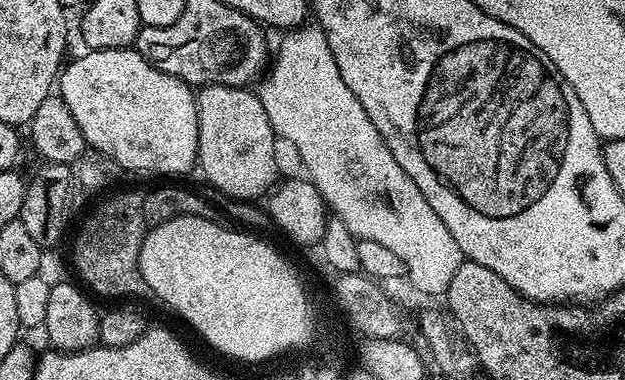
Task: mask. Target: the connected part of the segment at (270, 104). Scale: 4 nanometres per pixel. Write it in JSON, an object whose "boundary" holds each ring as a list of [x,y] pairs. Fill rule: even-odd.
{"boundary":[[[303,24],[286,31],[281,38],[269,75],[262,79],[263,86],[257,90],[274,135],[277,137],[285,130],[285,142],[293,148],[301,146],[299,150],[305,150],[303,158],[309,158],[309,134],[313,134],[313,170],[317,170],[317,180],[312,184],[318,192],[325,190],[322,196],[326,204],[333,202],[329,210],[334,215],[339,210],[345,214],[343,224],[349,222],[347,228],[353,226],[351,233],[357,230],[354,238],[369,234],[367,240],[377,238],[376,243],[395,252],[403,260],[407,278],[413,281],[415,289],[425,294],[444,295],[451,276],[455,276],[463,261],[455,236],[447,232],[447,224],[435,216],[431,204],[427,204],[427,200],[421,202],[423,192],[417,194],[419,188],[415,182],[399,167],[387,146],[377,146],[377,138],[361,138],[361,146],[357,146],[357,166],[345,166],[349,174],[361,174],[361,178],[353,178],[353,182],[341,186],[341,146],[349,146],[349,150],[345,150],[345,162],[353,162],[353,130],[373,134],[375,124],[371,124],[362,104],[344,83],[326,34],[319,26]],[[281,110],[285,110],[285,114],[293,110],[293,118],[277,118]],[[309,110],[317,110],[321,118],[297,118],[297,114],[309,114]]]}

